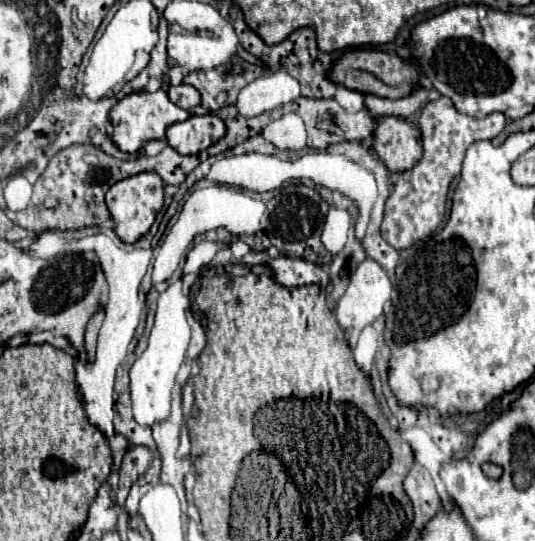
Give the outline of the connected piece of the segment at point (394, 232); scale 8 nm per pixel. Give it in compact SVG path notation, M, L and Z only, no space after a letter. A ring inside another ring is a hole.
M439 97L425 105L417 125L423 135L423 157L411 169L403 171L393 185L393 191L385 203L385 217L381 223L381 233L389 245L395 249L411 247L413 243L429 237L445 217L445 201L449 185L461 171L465 151L477 139L491 139L499 135L505 127L503 113L491 113L483 119L467 117L457 113L447 97Z

